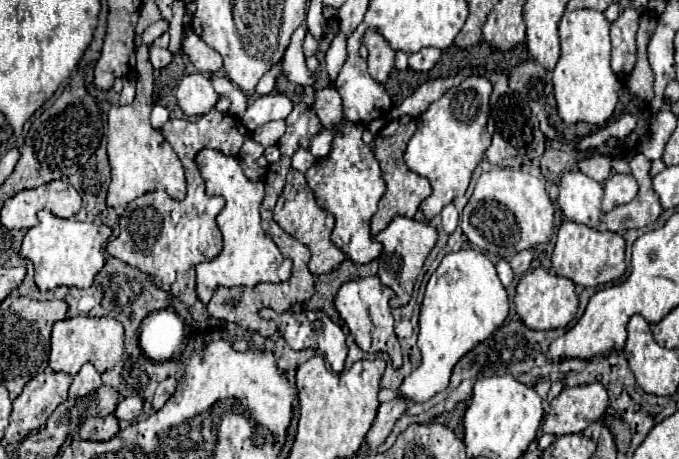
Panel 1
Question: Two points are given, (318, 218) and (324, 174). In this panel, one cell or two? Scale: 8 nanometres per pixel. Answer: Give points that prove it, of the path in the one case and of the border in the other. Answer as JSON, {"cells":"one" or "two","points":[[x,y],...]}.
{"cells":"two","points":[[304,173],[306,183],[315,195],[317,206],[327,210],[327,212],[330,212],[335,217],[331,242],[346,257]]}

